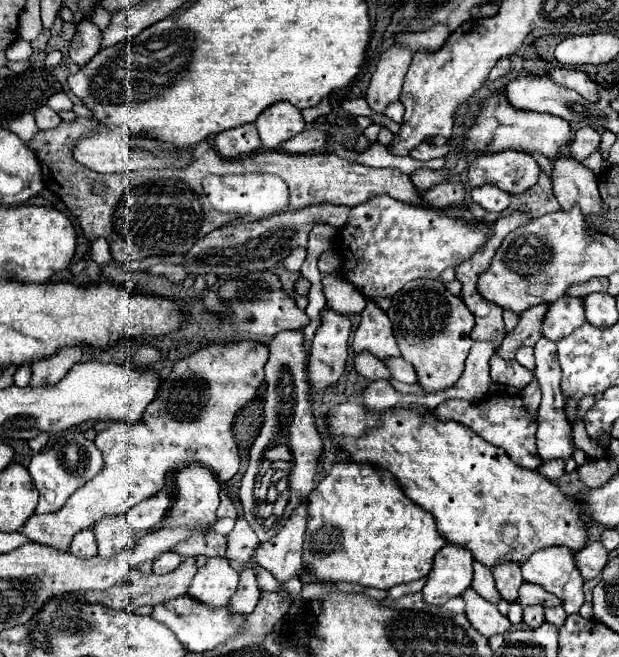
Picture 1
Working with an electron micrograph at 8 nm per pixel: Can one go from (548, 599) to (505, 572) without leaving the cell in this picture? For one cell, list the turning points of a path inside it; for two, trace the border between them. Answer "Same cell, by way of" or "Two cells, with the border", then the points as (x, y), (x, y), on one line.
Two cells, with the border (515, 602), (518, 594), (518, 589), (520, 588), (520, 585), (522, 585), (523, 581)

